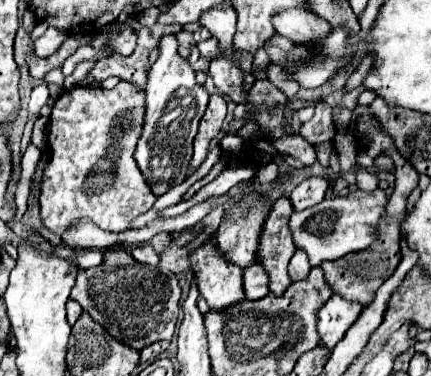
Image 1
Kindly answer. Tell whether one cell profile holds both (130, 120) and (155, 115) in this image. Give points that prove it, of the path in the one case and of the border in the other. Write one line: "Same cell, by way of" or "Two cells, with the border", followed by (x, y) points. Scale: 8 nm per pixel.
Two cells, with the border (144, 90), (145, 120), (143, 123), (142, 135), (139, 137), (134, 152), (134, 160), (138, 165), (139, 171), (143, 174)

